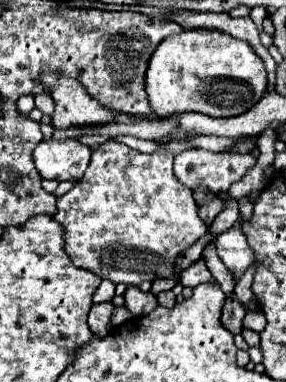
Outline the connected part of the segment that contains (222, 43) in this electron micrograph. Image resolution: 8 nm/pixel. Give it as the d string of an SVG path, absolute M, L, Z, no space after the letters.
M183 29L157 45L147 73L145 91L153 113L177 115L185 111L209 117L233 117L251 109L265 93L267 73L263 61L247 41L235 39L217 29Z

